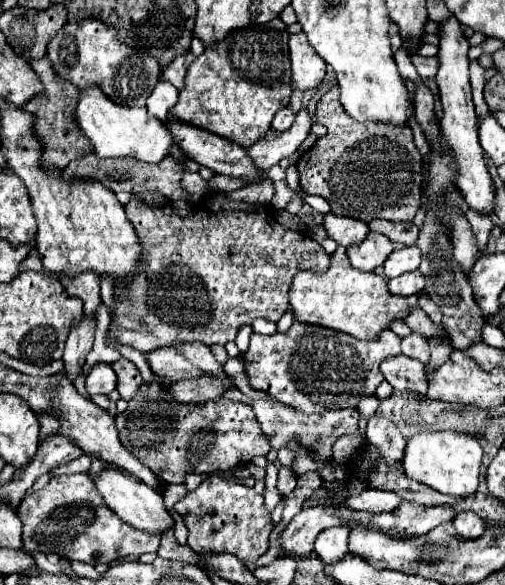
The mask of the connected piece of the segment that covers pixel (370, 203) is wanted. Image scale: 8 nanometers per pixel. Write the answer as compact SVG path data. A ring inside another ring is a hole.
M338 85L322 95L314 117L328 133L318 137L298 159L300 189L324 197L334 215L348 215L360 221L412 221L422 205L422 155L414 145L412 129L408 125L354 121L340 103Z

